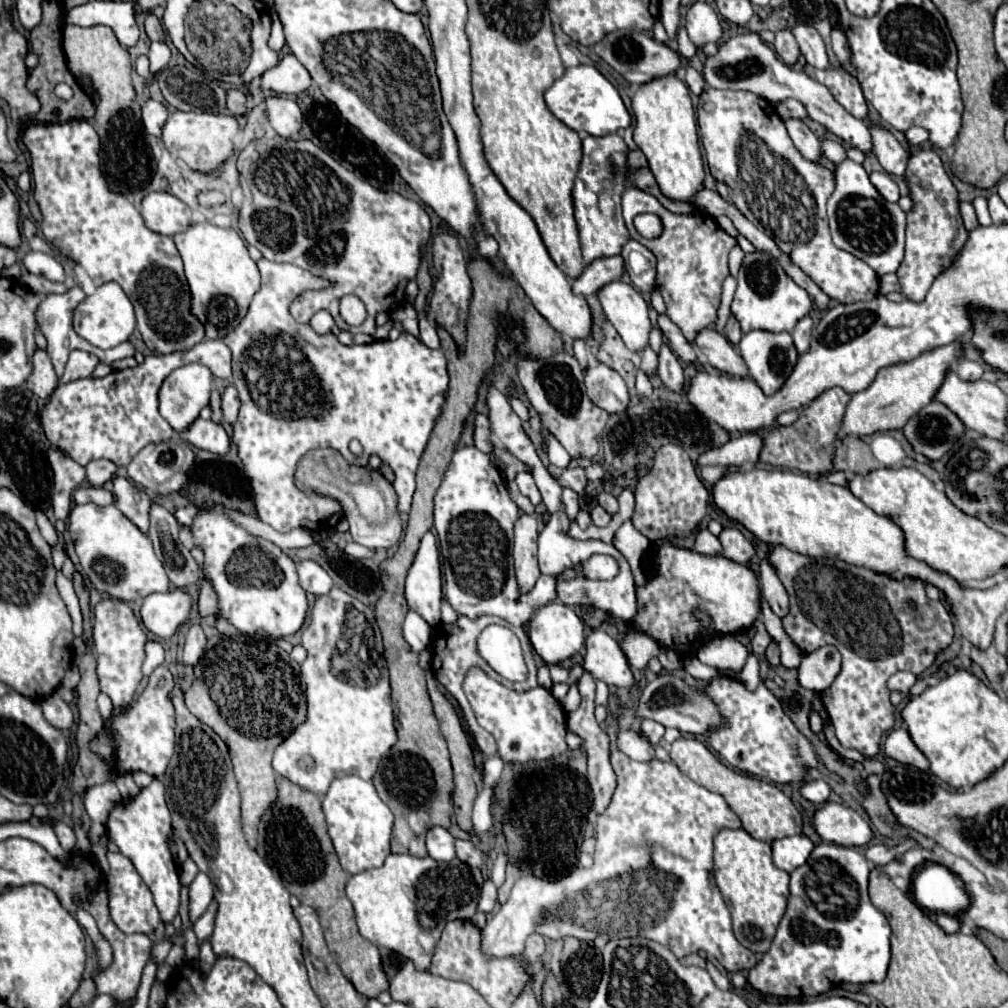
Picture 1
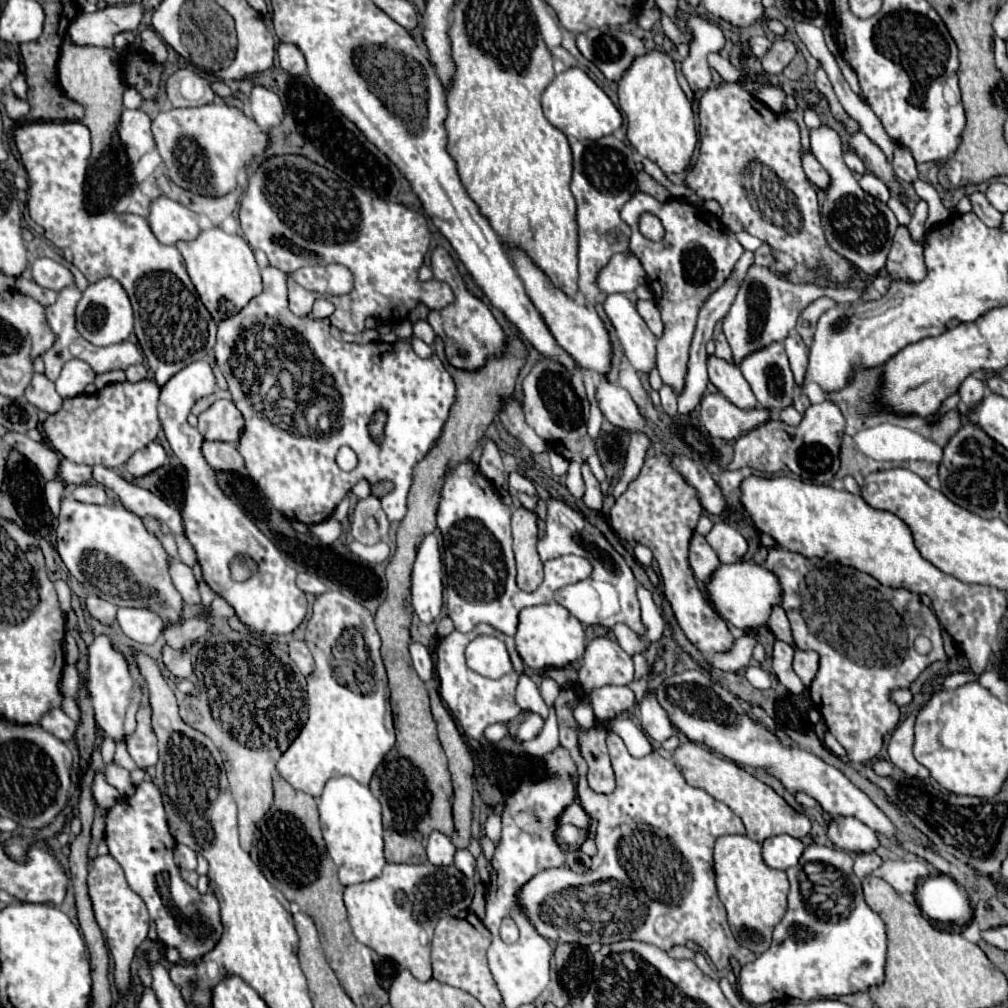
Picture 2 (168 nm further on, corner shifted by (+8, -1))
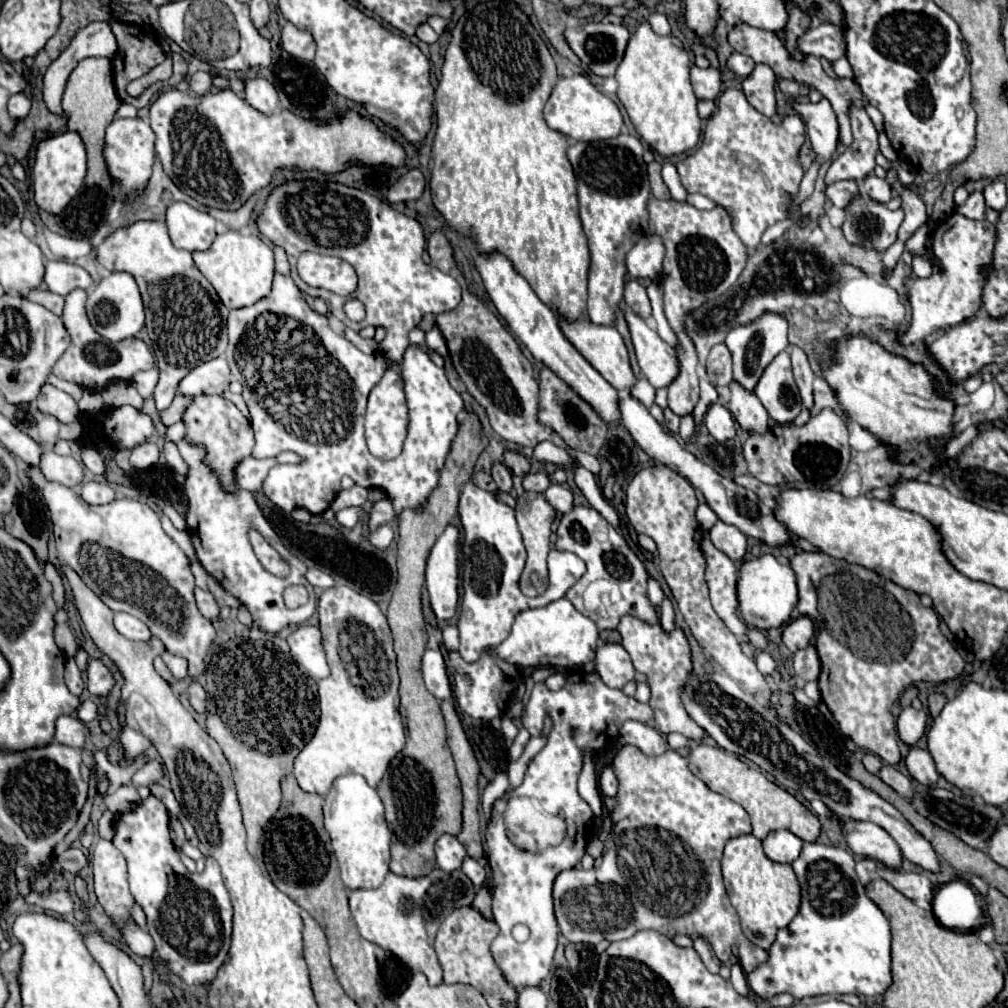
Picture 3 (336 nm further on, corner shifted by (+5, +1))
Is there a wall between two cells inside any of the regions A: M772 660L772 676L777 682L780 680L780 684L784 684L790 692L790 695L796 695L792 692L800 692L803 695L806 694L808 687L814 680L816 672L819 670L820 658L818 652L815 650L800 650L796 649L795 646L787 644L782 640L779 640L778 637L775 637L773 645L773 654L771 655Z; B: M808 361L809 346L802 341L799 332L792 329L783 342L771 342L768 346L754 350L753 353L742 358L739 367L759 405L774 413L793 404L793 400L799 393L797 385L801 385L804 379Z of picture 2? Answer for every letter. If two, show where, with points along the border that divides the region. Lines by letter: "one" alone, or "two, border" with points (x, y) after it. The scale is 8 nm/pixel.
A: two, border (795, 648), (792, 669), (806, 687)
B: two, border (783, 342), (789, 367), (797, 384)

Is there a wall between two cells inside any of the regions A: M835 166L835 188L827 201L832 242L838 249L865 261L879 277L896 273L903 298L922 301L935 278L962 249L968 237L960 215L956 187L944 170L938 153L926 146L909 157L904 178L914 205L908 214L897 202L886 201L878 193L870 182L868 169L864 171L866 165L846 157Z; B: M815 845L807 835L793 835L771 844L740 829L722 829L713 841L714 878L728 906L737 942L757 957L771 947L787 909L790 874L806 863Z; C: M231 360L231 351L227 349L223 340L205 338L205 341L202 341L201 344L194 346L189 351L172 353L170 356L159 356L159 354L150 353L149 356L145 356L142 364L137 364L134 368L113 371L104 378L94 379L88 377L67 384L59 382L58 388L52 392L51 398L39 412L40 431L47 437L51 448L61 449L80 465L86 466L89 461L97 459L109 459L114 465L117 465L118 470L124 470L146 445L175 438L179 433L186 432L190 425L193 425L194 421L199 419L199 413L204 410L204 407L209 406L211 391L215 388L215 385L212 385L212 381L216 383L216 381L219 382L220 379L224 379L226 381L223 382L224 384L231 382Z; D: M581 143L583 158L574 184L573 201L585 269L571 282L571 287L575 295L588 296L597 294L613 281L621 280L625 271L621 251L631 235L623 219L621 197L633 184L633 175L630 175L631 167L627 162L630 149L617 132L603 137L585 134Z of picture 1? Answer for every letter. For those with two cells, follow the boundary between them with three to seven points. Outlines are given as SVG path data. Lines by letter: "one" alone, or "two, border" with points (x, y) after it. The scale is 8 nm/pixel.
A: two, border (907, 214), (904, 227), (904, 252), (902, 260), (895, 270), (896, 272)
B: two, border (771, 844), (771, 860), (789, 874)
C: two, border (216, 380), (203, 364), (193, 361), (176, 368), (161, 383), (158, 411), (176, 435)
D: two, border (620, 255), (615, 254), (596, 258), (585, 266)

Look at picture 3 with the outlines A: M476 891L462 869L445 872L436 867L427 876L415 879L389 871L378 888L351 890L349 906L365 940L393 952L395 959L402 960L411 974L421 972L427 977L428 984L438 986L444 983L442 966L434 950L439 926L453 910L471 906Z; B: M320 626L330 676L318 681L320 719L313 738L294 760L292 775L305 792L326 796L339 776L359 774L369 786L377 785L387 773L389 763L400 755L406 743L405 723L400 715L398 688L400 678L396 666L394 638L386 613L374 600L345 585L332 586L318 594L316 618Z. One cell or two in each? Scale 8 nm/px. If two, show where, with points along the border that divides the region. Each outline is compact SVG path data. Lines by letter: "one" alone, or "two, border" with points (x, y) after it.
A: one
B: one

